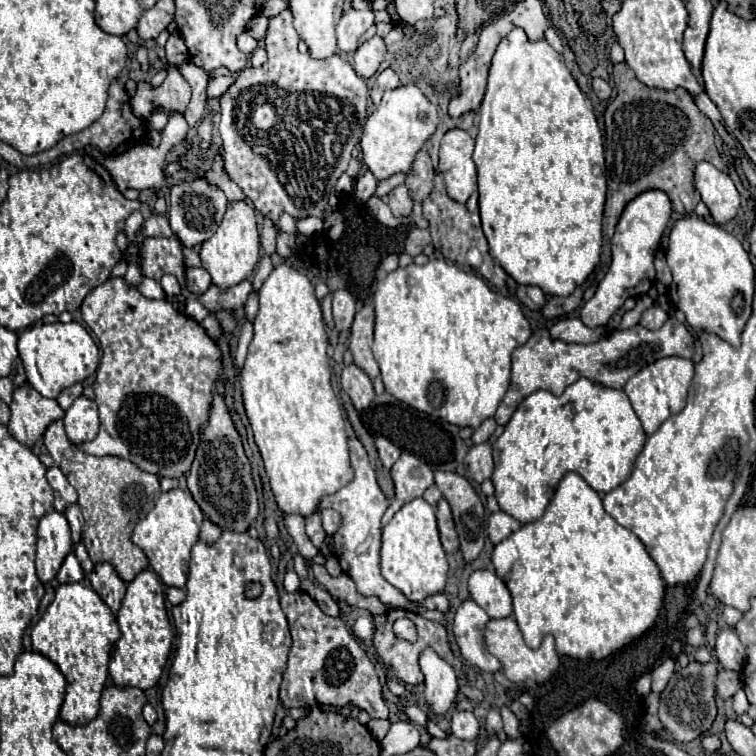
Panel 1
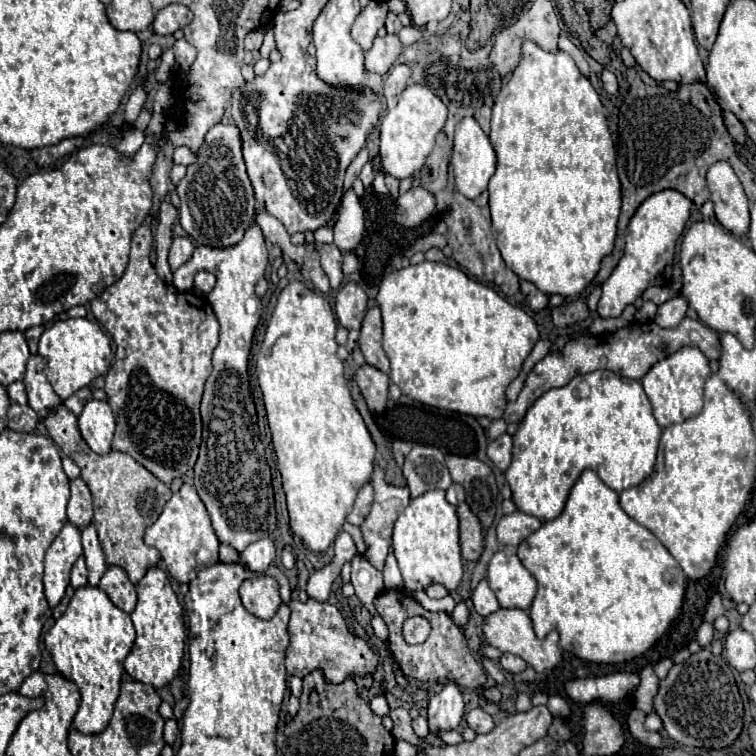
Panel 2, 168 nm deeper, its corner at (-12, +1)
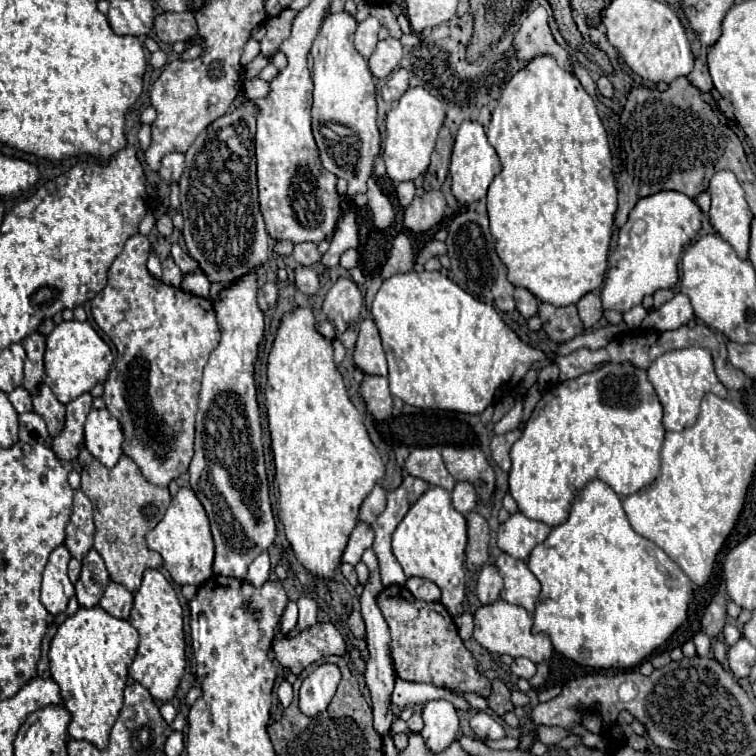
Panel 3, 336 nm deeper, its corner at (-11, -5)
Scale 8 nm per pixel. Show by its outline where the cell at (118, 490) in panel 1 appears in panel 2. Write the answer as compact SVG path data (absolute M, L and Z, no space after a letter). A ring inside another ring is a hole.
M62 403L44 417L44 425L52 441L80 467L82 479L90 487L94 501L94 521L92 525L98 531L100 545L106 555L108 565L122 567L128 573L128 579L136 585L150 567L160 563L160 553L154 547L146 547L142 541L144 529L152 525L166 501L172 497L172 491L166 483L154 477L146 467L142 467L134 457L120 451L110 451L108 455L94 453L78 431L78 419Z

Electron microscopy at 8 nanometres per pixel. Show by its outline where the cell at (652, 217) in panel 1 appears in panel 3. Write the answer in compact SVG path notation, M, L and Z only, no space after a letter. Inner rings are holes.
M659 191L641 199L619 231L617 247L609 257L609 271L601 289L603 309L627 313L631 307L639 305L645 295L671 289L679 279L677 265L681 251L699 233L701 217L697 203L677 191Z

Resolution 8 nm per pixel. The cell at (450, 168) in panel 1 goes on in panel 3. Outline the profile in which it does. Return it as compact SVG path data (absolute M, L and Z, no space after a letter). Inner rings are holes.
M463 121L457 137L455 137L455 147L453 147L453 157L449 166L451 176L451 191L459 203L475 203L487 195L487 187L491 185L493 177L501 171L499 157L495 149L489 145L485 131L479 123L475 121Z

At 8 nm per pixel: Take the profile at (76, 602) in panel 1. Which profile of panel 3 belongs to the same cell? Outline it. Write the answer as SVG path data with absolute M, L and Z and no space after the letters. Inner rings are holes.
M99 605L79 607L79 611L59 625L51 647L51 675L61 689L63 705L71 713L69 735L73 739L89 741L99 749L109 743L109 731L123 707L123 689L127 683L127 669L137 653L139 635L135 627L125 621L111 617Z

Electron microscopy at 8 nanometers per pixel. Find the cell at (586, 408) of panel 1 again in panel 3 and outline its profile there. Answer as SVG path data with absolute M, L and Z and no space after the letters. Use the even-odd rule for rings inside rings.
M621 363L621 365L605 365L605 367L601 367L601 369L597 369L597 371L593 371L593 373L585 373L585 375L581 375L581 377L577 377L577 379L569 379L569 381L563 381L563 383L559 383L555 389L553 389L553 393L547 397L549 401L539 401L537 403L537 407L533 409L533 415L531 415L531 419L527 421L527 425L525 425L525 429L523 429L523 433L521 433L521 437L515 441L515 445L511 447L511 461L513 461L513 467L511 467L511 471L509 471L509 493L513 495L513 499L517 501L517 505L519 505L519 511L525 515L525 517L529 517L529 519L535 519L535 521L541 521L541 523L547 523L549 527L555 527L555 525L561 525L561 523L565 523L567 521L567 517L569 517L569 507L571 507L571 503L573 503L573 499L575 499L575 493L579 491L579 489L583 489L585 487L585 483L589 483L591 479L601 479L601 481L605 481L619 497L627 497L627 495L631 495L631 493L637 493L639 489L643 489L645 485L649 485L649 483L653 483L655 481L655 477L659 475L659 467L661 467L661 459L659 459L659 453L661 453L661 445L663 445L663 437L665 437L665 429L663 429L663 425L661 425L661 417L663 417L663 409L661 409L661 403L659 403L659 399L657 399L657 395L655 395L655 389L651 387L651 383L649 383L649 379L647 379L647 373L645 371L639 371L639 369L635 369L635 367L631 367L629 363L625 365L625 363ZM627 377L635 377L633 381L629 381ZM629 381L629 385L631 385L631 393L629 395L621 395L623 393L623 385Z

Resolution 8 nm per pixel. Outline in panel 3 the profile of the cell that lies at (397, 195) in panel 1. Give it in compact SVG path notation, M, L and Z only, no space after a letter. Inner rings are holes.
M429 191L423 197L415 197L413 203L405 209L403 223L411 231L429 231L443 219L445 213L445 197L441 191Z

